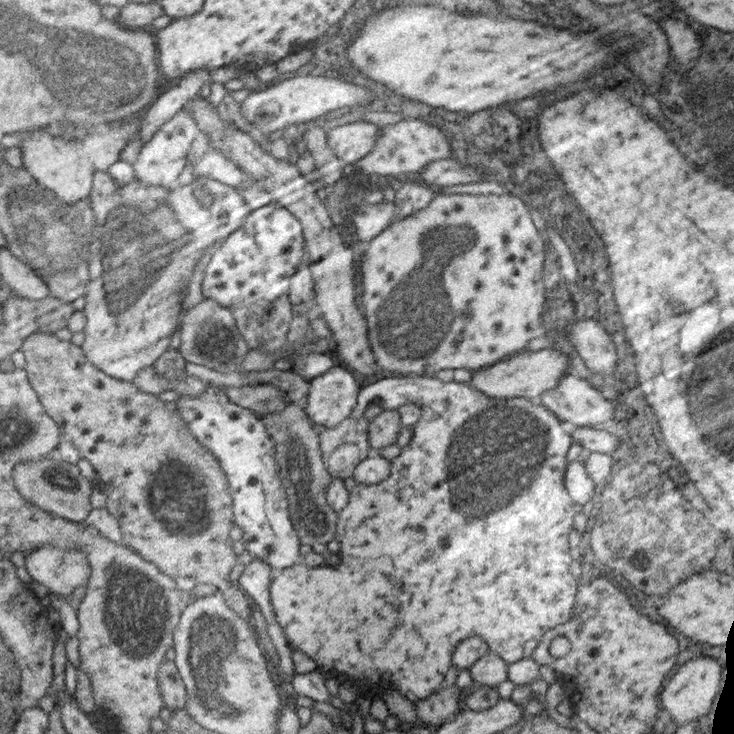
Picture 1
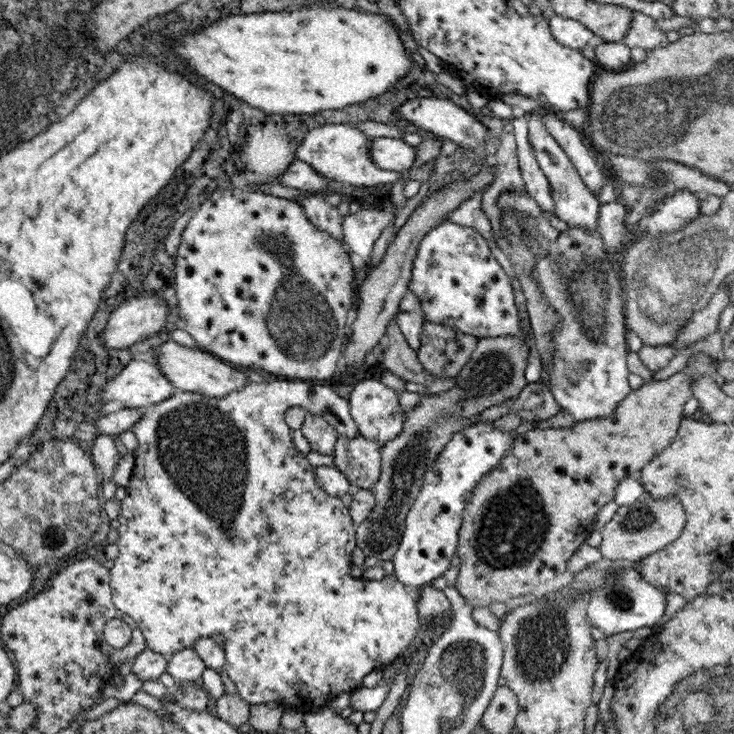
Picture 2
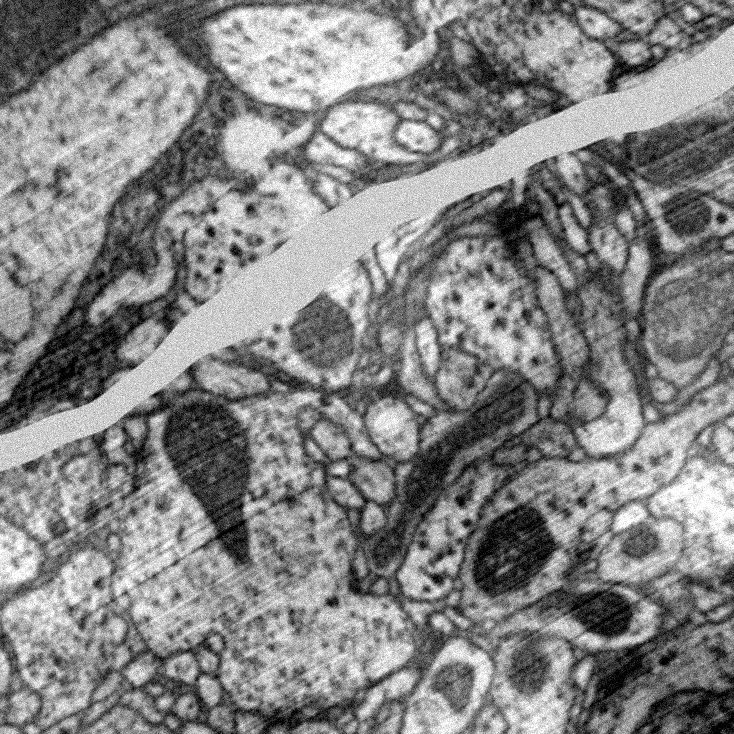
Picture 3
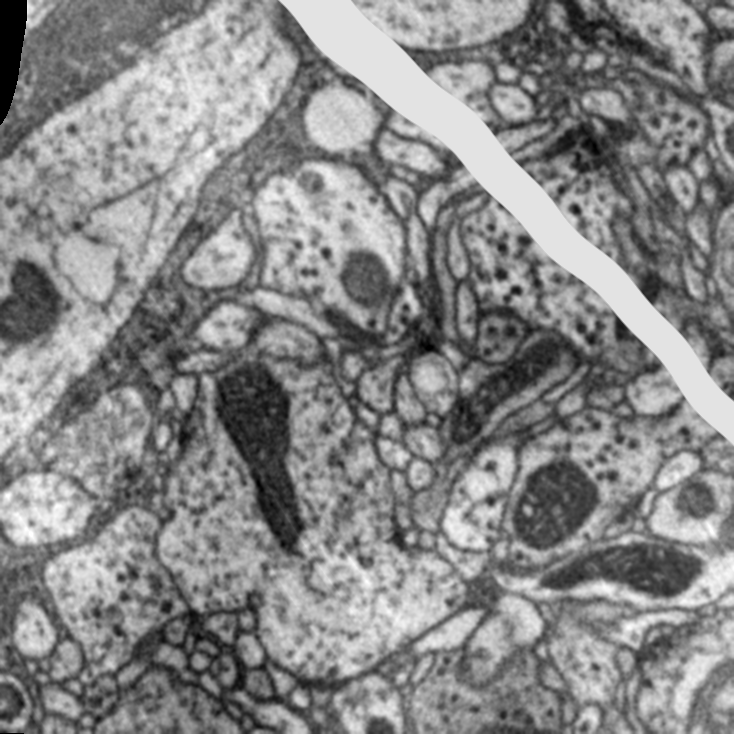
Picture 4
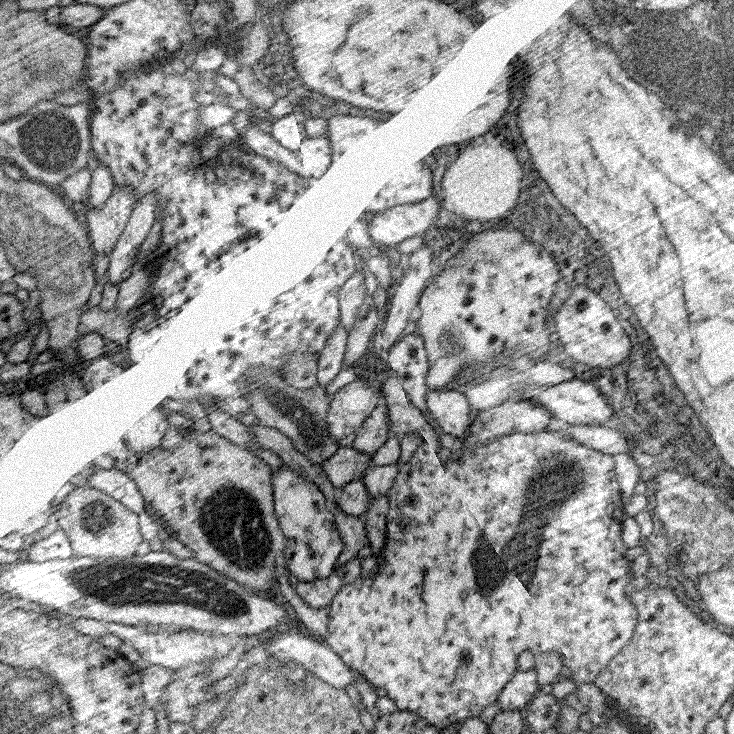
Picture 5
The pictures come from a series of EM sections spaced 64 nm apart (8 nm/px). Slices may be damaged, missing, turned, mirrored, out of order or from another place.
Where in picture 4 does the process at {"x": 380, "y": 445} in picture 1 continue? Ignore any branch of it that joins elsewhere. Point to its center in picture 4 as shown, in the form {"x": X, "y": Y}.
{"x": 375, "y": 387}

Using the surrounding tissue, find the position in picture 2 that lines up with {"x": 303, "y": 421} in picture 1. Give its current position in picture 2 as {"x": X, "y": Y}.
{"x": 399, "y": 438}

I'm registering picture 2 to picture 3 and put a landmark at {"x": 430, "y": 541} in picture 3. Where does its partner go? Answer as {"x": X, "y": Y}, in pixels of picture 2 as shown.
{"x": 424, "y": 519}

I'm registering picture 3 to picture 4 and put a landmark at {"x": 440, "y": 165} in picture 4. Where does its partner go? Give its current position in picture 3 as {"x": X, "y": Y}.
{"x": 379, "y": 173}

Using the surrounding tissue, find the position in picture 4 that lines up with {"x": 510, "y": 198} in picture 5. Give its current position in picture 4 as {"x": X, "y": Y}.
{"x": 310, "y": 134}

